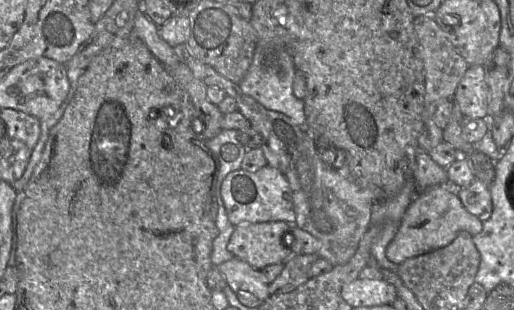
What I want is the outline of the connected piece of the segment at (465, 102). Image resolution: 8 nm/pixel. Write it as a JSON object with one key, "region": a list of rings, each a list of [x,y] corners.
{"region":[[[469,66],[459,82],[452,100],[464,116],[486,118],[489,104],[486,67]]]}

